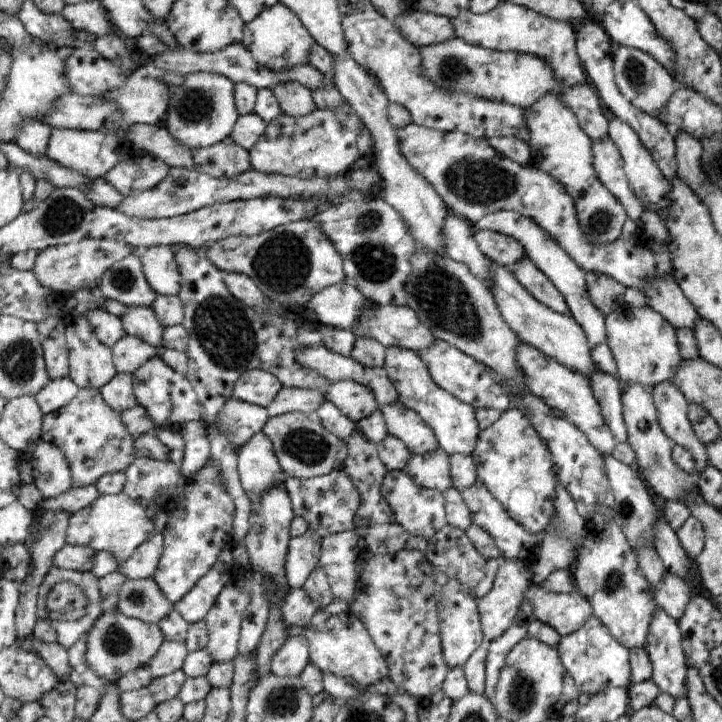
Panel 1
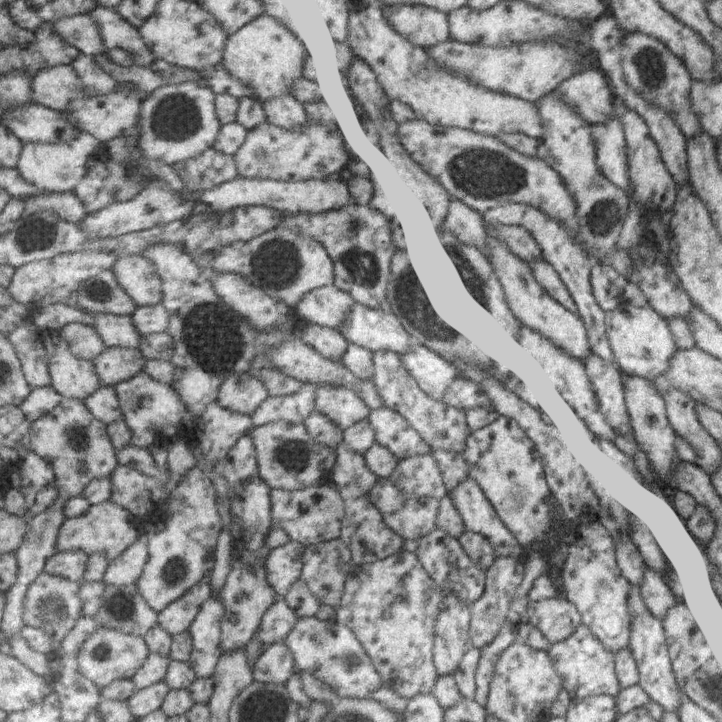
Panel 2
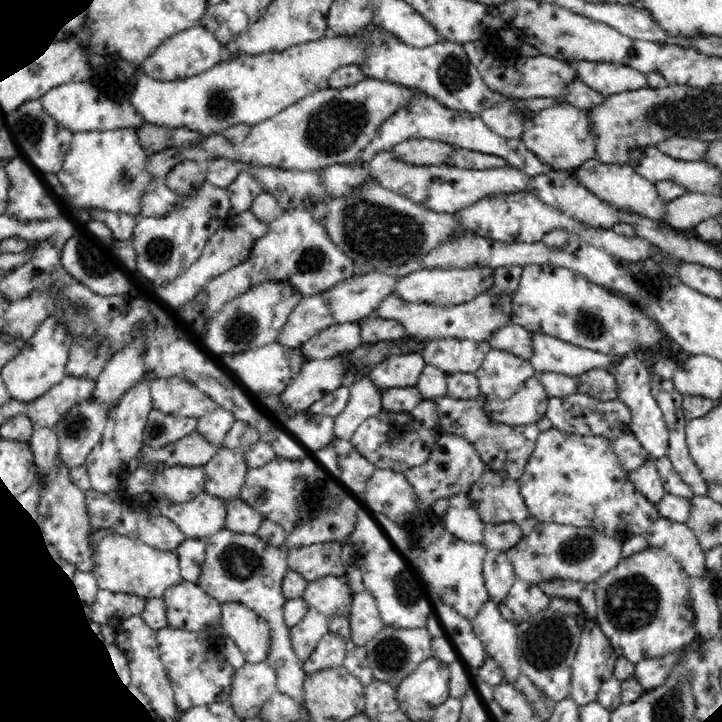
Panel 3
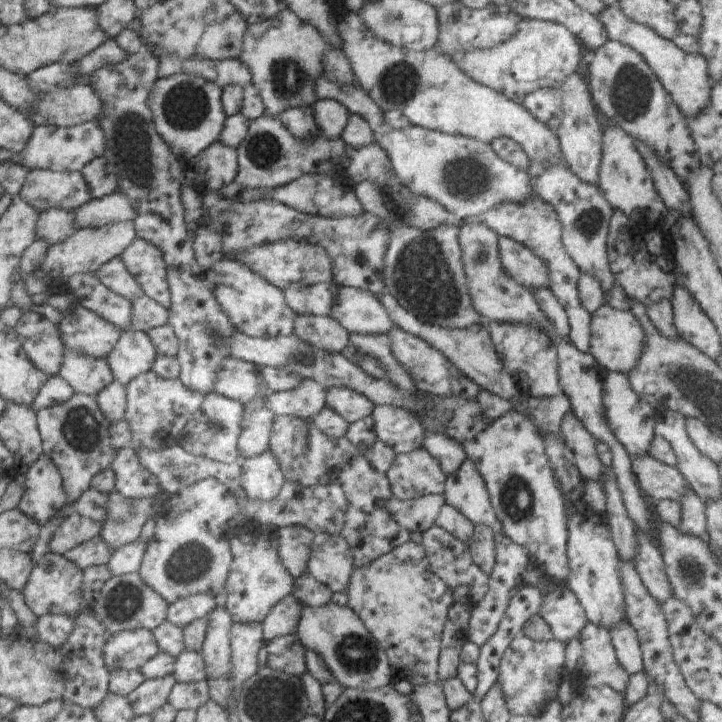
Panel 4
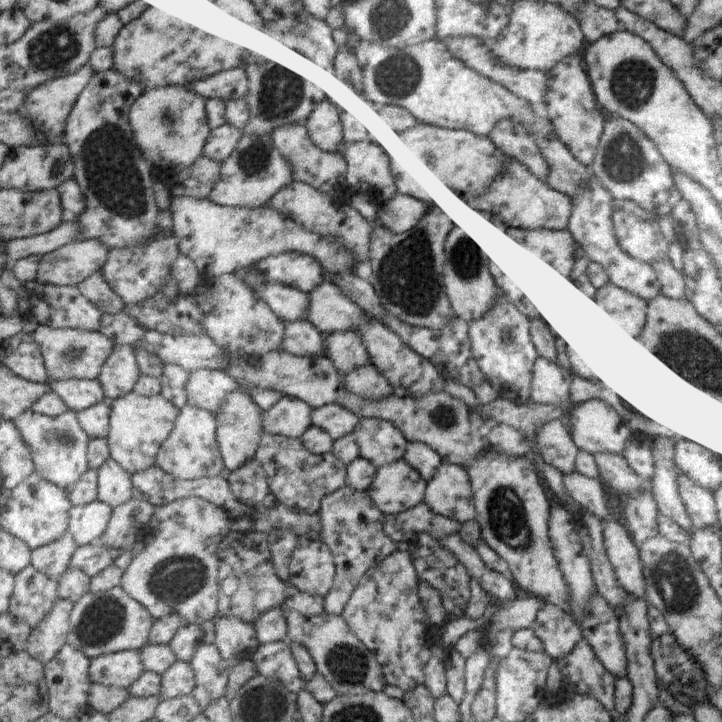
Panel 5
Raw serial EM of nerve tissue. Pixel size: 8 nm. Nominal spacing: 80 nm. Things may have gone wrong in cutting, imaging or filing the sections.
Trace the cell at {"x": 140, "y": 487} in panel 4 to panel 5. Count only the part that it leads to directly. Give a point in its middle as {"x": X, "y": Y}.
{"x": 114, "y": 484}

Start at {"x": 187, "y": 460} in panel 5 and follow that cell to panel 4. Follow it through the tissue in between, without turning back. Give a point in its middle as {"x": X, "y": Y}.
{"x": 213, "y": 432}

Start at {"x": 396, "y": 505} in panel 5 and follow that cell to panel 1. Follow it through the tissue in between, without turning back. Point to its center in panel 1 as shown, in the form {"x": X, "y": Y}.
{"x": 433, "y": 471}

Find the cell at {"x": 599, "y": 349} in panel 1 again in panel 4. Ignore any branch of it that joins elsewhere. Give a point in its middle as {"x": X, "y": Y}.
{"x": 534, "y": 223}

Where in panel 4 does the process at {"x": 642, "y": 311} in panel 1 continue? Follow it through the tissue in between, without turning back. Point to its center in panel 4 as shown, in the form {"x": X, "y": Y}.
{"x": 617, "y": 338}

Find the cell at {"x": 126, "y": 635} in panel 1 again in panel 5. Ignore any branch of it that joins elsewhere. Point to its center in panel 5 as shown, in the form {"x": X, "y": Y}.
{"x": 119, "y": 669}

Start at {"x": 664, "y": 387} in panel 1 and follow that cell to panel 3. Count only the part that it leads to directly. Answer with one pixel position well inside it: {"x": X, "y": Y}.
{"x": 655, "y": 165}

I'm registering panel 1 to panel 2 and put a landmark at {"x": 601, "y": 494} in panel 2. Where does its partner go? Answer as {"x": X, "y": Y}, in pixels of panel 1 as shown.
{"x": 611, "y": 487}

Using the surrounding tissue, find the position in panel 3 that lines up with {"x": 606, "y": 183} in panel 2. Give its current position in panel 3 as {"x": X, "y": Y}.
{"x": 434, "y": 46}

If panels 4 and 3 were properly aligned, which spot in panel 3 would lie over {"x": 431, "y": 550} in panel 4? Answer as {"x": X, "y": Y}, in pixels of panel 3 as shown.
{"x": 562, "y": 423}

